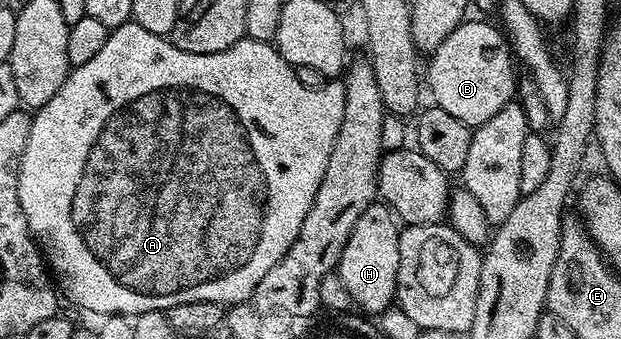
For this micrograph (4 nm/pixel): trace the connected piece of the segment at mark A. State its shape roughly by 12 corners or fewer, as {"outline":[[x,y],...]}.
{"outline":[[129,22],[35,109],[59,291],[253,299],[342,126],[275,43]]}

